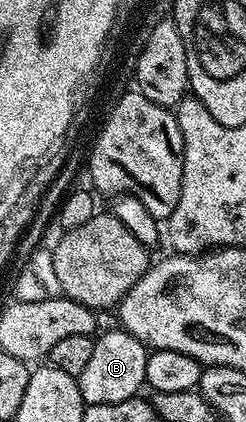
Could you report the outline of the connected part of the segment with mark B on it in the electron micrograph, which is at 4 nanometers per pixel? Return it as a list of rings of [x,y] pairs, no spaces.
[[[116,329],[102,332],[95,339],[91,360],[77,377],[84,404],[113,405],[136,398],[142,392],[139,390],[144,390],[147,381],[145,365],[148,354],[146,345],[137,341],[137,337],[133,337],[128,331]]]

